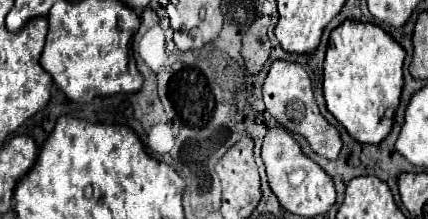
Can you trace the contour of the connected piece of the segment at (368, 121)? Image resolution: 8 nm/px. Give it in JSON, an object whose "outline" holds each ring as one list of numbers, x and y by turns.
{"outline":[[345,21,331,33,323,67,325,73,323,97,329,113,345,127,345,131,353,141,361,145,379,145,391,133,395,111,399,107,403,91,403,61,405,61,403,47,375,25]]}

